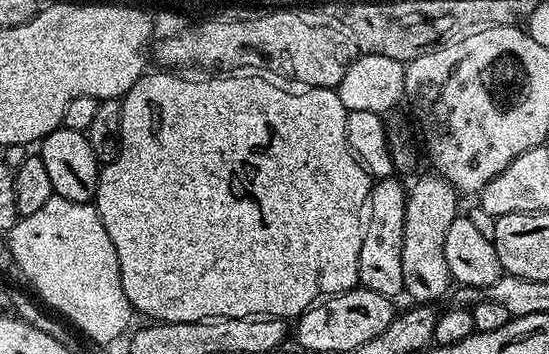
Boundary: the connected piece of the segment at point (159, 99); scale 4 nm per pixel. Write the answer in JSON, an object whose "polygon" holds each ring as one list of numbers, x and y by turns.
{"polygon":[[160,71,164,73,145,72,143,77,139,77,130,87,130,91,124,94,120,101,122,107,122,127,120,128,120,153,113,161,107,162,101,168,100,178,94,204,98,215,102,219,102,227,106,227,106,235,110,235,110,243,114,243,114,251,118,251,118,263,120,264,120,274,122,275,122,291,126,291,126,299,130,299,133,310,137,314,145,313,152,317,153,322,167,323,170,321,207,321,209,319,219,319,221,317,279,317,281,319,299,318,306,309,312,308,321,299,336,296,344,293,347,289,357,288,360,276,358,275,358,251,362,247,364,239,363,224,356,225,356,216,363,214,368,202,370,192,370,174,360,163,360,158,353,153,350,143,346,139,346,119,348,118,348,108,342,103,335,89,313,89,305,88,300,93,291,93,288,89,283,89,280,85,275,85,272,81,267,81,264,75,208,75,205,81,179,81,175,77,175,72]]}

